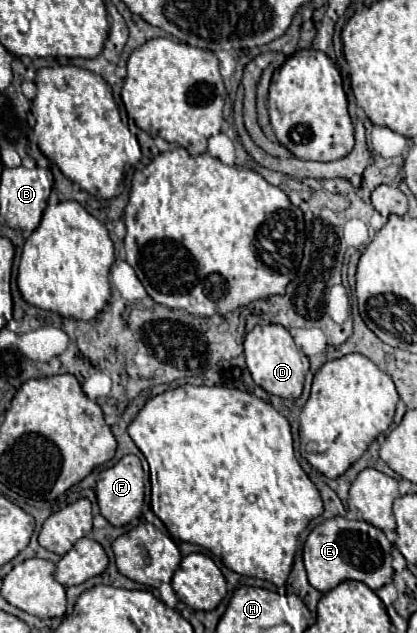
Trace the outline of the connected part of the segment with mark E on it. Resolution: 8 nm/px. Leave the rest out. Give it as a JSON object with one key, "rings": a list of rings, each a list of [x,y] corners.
{"rings":[[[325,520],[323,524],[311,530],[303,546],[303,560],[309,584],[319,592],[327,592],[345,580],[357,580],[367,584],[371,590],[377,590],[393,578],[391,548],[393,544],[387,540],[387,536],[379,528],[367,524],[365,520]]]}

